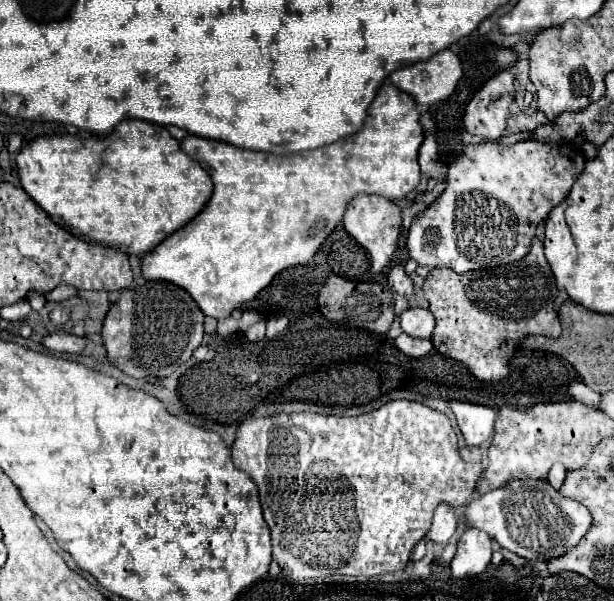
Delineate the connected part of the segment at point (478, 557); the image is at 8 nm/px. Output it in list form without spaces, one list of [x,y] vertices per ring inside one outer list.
[[[467,529],[451,559],[451,575],[455,579],[465,575],[479,575],[491,561],[491,537],[479,529]]]

